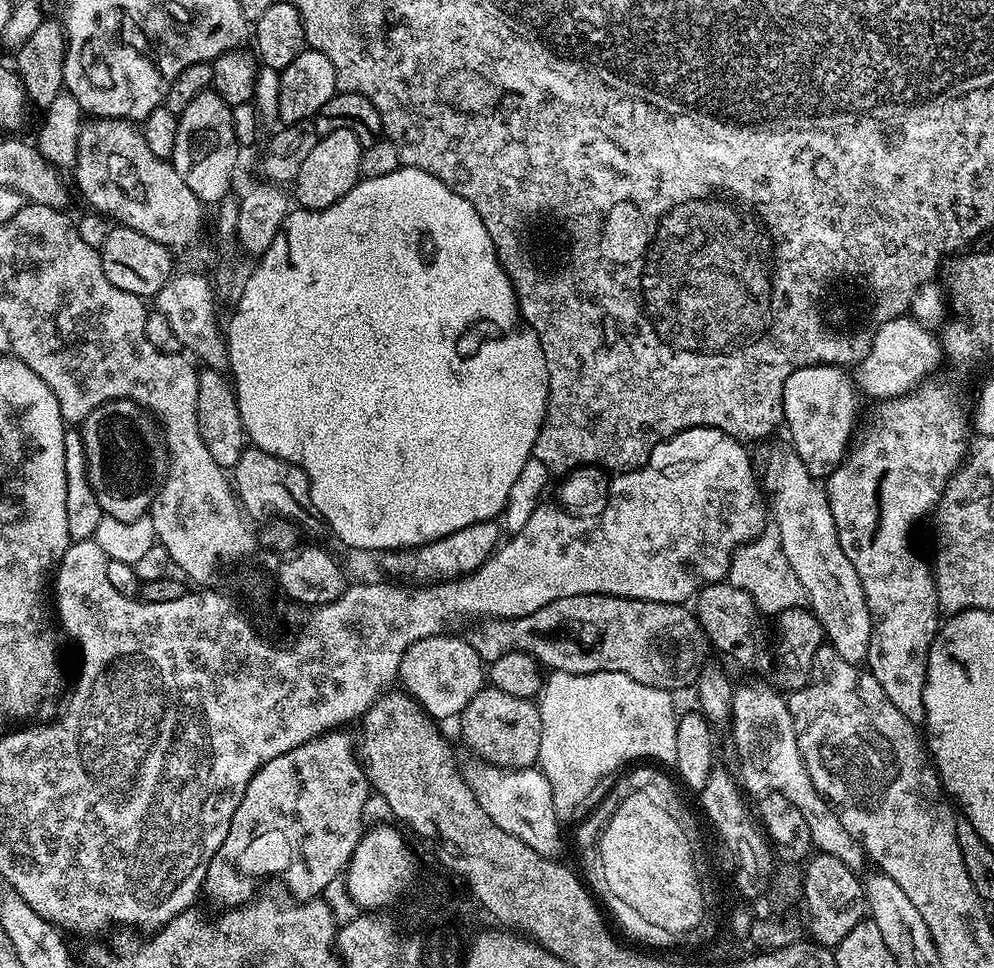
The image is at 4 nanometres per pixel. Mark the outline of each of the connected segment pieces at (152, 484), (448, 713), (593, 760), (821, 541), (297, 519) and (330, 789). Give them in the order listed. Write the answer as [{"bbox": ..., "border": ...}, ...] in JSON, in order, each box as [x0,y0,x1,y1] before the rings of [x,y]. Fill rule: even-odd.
[{"bbox":[78,400,168,522],"border":[[[108,400],[99,404],[78,428],[84,443],[83,463],[86,462],[88,481],[102,506],[105,516],[122,518],[122,522],[134,522],[145,515],[156,500],[164,478],[168,474],[168,447],[164,445],[163,431],[155,419],[133,400]]]},{"bbox":[398,634,486,721],"border":[[[441,634],[422,638],[408,645],[400,663],[398,677],[403,691],[407,692],[433,721],[459,717],[464,708],[486,684],[486,664],[467,639]]]},{"bbox":[538,672,678,818],"border":[[[552,672],[543,681],[542,691],[538,696],[540,710],[540,759],[539,767],[548,781],[552,783],[552,805],[557,816],[567,818],[572,812],[572,804],[588,792],[588,784],[603,778],[607,772],[615,770],[627,760],[644,762],[649,756],[652,760],[661,760],[668,766],[675,765],[678,754],[676,721],[678,711],[672,705],[671,691],[646,686],[634,682],[626,674],[617,672],[591,672],[590,674],[570,674],[569,672]]]},{"bbox":[762,446,872,665],"border":[[[788,446],[773,450],[762,476],[768,479],[772,491],[770,516],[776,519],[775,535],[780,538],[786,562],[790,562],[804,588],[811,612],[824,628],[827,643],[846,662],[863,665],[870,650],[872,619],[862,582],[858,582],[858,570],[850,566],[850,558],[846,558],[846,550],[838,542],[825,485],[806,470],[802,458]]]},{"bbox":[230,446,325,536],"border":[[[248,446],[245,447],[242,458],[238,458],[236,467],[231,469],[230,480],[243,511],[253,521],[268,522],[275,518],[297,529],[305,528],[312,536],[325,531],[324,519],[320,517],[320,513],[316,511],[314,502],[310,498],[310,486],[306,474],[298,464],[279,460],[276,456],[263,452],[261,448]]]},{"bbox":[202,730,370,909],"border":[[[329,730],[323,734],[317,734],[311,740],[307,740],[305,744],[299,744],[294,750],[290,750],[286,754],[278,754],[278,758],[260,765],[260,769],[254,774],[254,778],[250,778],[250,782],[246,786],[246,794],[242,798],[238,810],[234,812],[230,830],[226,834],[226,842],[222,842],[222,846],[216,851],[216,857],[210,862],[202,889],[205,897],[208,895],[214,903],[224,904],[222,906],[225,909],[235,908],[249,899],[248,891],[252,888],[252,880],[260,880],[263,876],[284,876],[285,886],[296,895],[293,897],[303,902],[317,899],[339,876],[341,879],[342,873],[347,869],[350,858],[360,841],[362,835],[360,819],[364,816],[364,803],[368,800],[368,792],[370,796],[368,775],[364,772],[363,763],[358,759],[357,745],[354,743],[353,737],[351,740],[344,732],[347,731]]]}]

